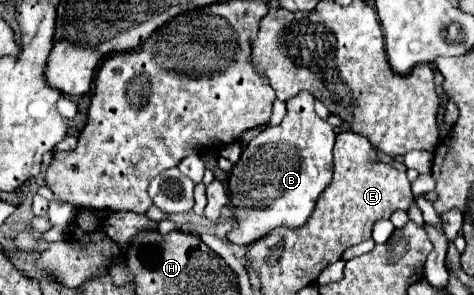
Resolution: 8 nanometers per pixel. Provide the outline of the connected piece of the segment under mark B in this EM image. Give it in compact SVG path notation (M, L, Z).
M305 90L289 98L285 104L287 114L283 122L259 132L231 170L229 194L233 202L239 202L239 218L235 218L233 224L235 230L227 234L231 244L247 246L277 228L297 230L305 226L319 196L331 182L335 146L333 126L315 114L315 100Z

